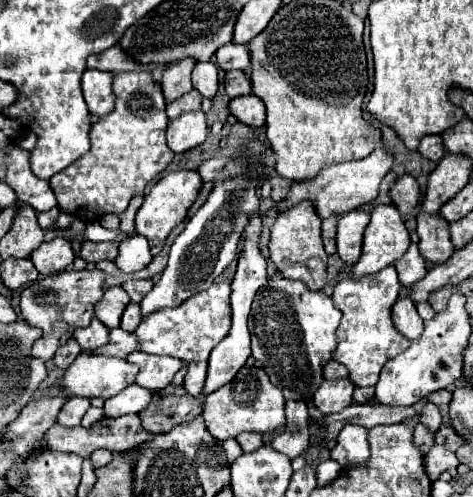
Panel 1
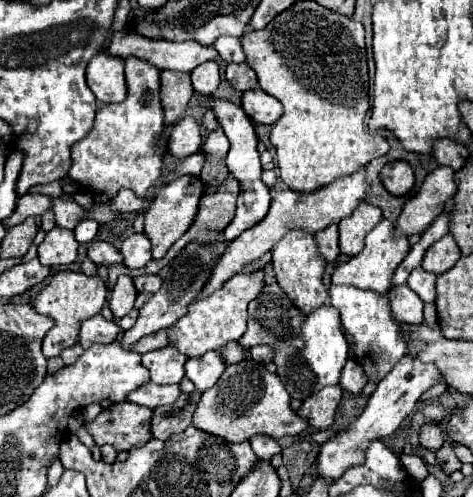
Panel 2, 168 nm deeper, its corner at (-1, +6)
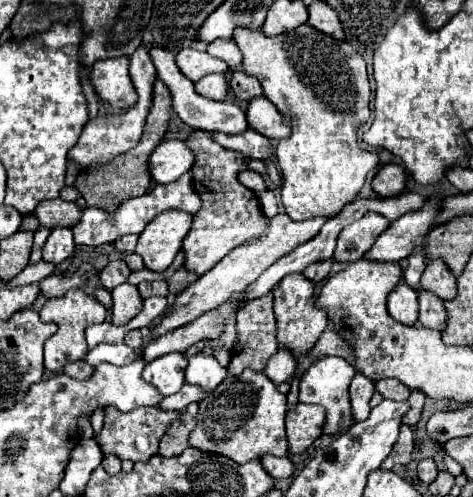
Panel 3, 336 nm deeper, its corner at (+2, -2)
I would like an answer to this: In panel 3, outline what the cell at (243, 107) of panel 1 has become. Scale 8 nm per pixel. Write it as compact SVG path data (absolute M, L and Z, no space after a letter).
M264 96L250 100L248 110L246 110L246 118L248 118L248 126L266 138L282 140L282 138L290 136L288 120Z

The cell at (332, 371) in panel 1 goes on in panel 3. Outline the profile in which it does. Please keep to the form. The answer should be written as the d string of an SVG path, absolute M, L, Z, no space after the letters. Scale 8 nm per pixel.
M356 372L350 384L350 404L352 414L356 420L364 420L366 414L370 414L370 398L374 394L374 382L366 378L362 372Z

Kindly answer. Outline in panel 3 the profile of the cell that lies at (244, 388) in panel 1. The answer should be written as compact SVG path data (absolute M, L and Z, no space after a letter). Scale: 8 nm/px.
M244 370L240 376L228 374L214 392L200 402L198 426L190 432L190 446L204 452L224 454L240 464L260 458L264 454L288 456L288 438L284 430L286 396L278 392L262 372Z

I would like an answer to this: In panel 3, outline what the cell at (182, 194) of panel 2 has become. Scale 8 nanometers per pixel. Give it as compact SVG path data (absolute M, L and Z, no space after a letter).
M182 210L160 212L140 234L136 254L144 258L148 270L166 270L192 226L192 216Z

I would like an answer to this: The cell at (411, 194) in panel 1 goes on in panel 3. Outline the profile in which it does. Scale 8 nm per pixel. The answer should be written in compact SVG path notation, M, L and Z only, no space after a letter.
M386 164L372 180L372 188L380 198L394 198L406 188L406 170L400 164Z

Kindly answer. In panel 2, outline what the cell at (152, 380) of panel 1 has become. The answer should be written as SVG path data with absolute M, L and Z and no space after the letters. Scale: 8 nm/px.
M173 346L143 354L143 366L151 372L151 380L155 384L179 384L185 376L185 360L187 356L177 352Z

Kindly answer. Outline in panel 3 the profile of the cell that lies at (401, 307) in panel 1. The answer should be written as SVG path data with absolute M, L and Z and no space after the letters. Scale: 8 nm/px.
M400 282L388 296L388 312L394 320L414 326L418 320L418 292Z

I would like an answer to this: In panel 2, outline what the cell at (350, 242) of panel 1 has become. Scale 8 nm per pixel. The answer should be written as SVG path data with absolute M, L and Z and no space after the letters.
M361 202L351 216L339 222L339 248L347 256L355 256L361 252L365 236L381 222L381 208Z

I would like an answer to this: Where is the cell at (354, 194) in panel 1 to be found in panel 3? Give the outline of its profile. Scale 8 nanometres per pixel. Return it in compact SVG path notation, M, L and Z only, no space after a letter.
M286 212L270 218L266 232L260 238L252 238L252 240L236 246L212 270L202 274L182 294L176 296L174 308L170 308L170 316L166 316L166 320L162 320L162 324L158 324L158 332L154 334L154 338L162 336L174 328L180 328L180 326L196 320L204 312L210 312L210 310L218 308L220 304L224 304L234 292L240 292L242 288L246 288L246 284L250 284L250 280L256 280L258 272L264 272L266 266L270 266L270 264L274 264L274 260L278 260L278 256L284 256L286 252L292 252L294 248L298 248L298 244L312 240L328 220L330 218L308 218L304 222L292 222Z

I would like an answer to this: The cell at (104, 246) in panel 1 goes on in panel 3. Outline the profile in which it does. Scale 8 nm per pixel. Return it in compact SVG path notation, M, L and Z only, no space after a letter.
M112 260L100 270L100 282L106 290L116 288L118 284L126 282L126 276L130 274L130 268L126 266L124 260Z

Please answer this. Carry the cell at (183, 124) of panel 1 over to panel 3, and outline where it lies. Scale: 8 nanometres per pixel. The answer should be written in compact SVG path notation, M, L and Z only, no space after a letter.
M164 140L150 156L150 172L158 184L168 184L180 178L194 164L194 152L184 140Z

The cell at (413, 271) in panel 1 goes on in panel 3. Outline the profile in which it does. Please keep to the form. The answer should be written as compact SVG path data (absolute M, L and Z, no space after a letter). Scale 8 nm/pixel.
M418 290L418 302L420 302L420 316L418 316L420 324L432 330L442 330L442 326L446 324L444 302L428 290Z

